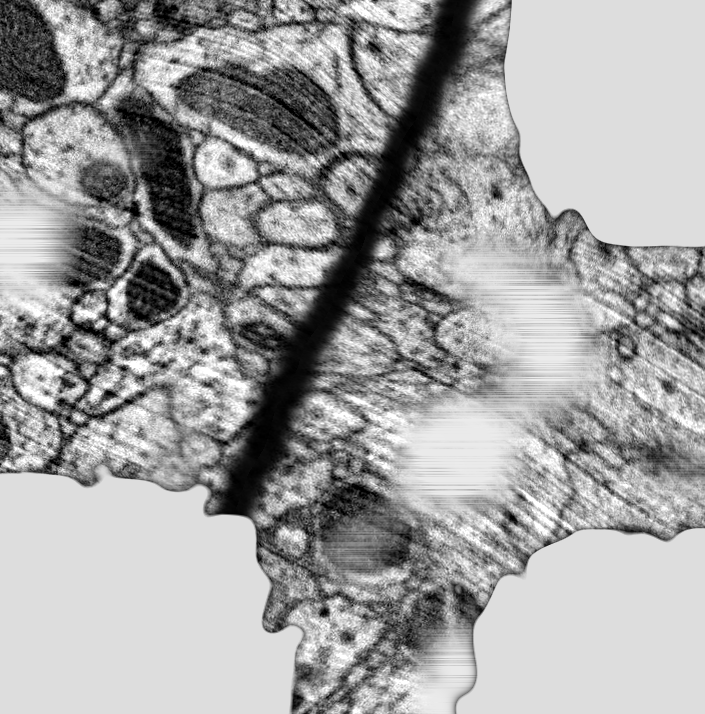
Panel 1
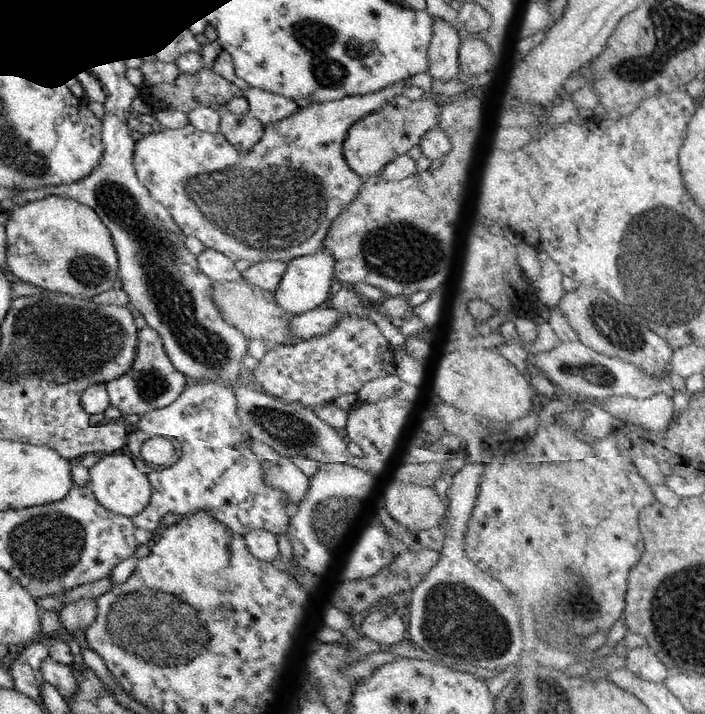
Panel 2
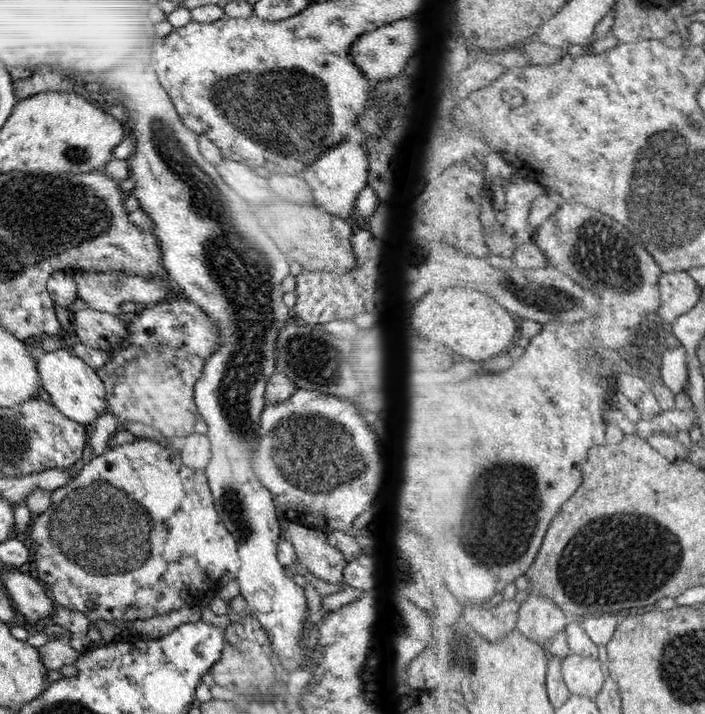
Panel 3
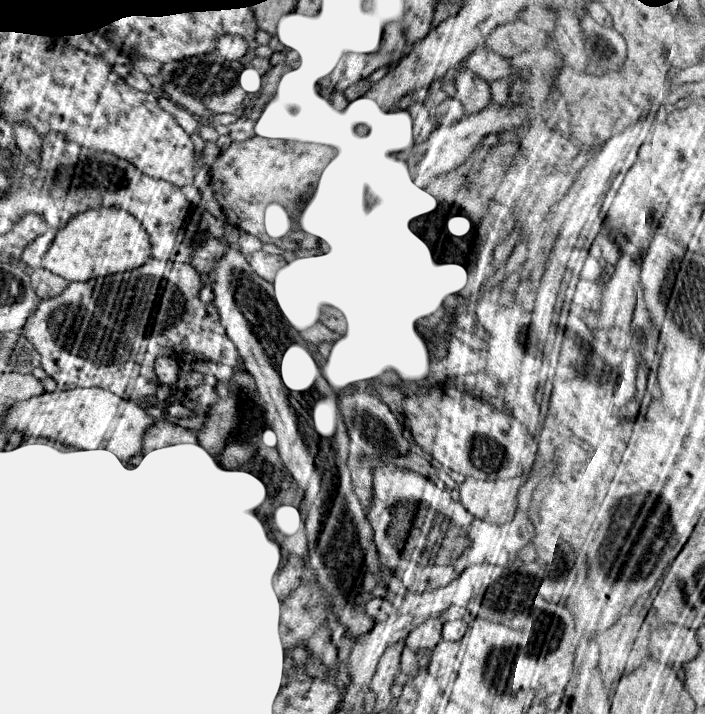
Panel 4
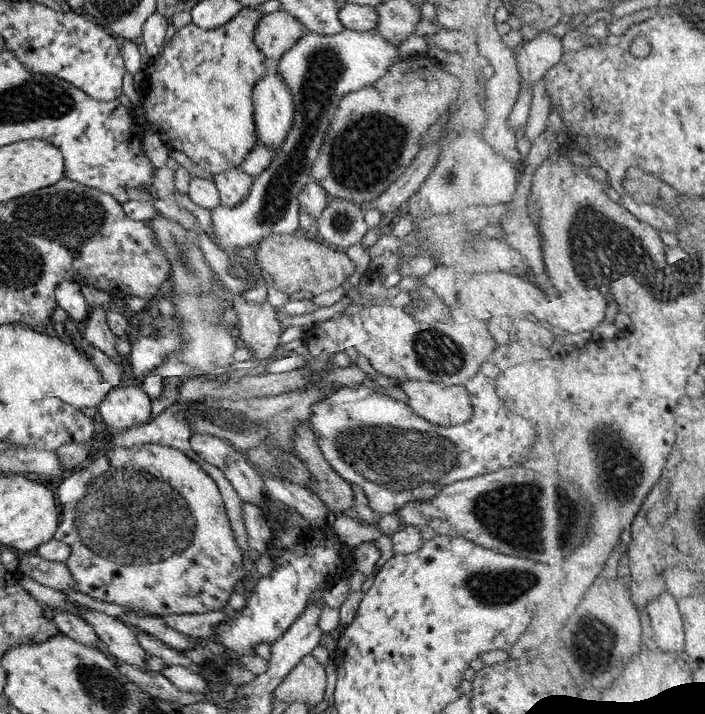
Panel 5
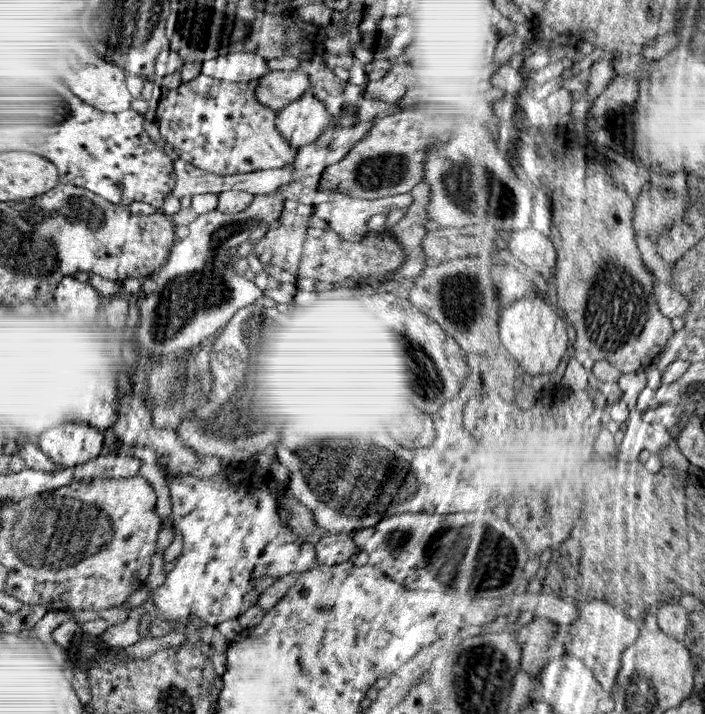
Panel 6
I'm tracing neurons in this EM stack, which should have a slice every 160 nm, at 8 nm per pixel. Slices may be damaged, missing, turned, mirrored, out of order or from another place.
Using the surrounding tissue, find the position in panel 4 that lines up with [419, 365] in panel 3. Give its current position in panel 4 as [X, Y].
[557, 457]

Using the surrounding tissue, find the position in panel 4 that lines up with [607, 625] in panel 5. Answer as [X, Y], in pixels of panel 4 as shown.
[621, 661]

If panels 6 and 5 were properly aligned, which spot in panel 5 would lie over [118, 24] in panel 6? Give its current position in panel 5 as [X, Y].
[111, 0]

